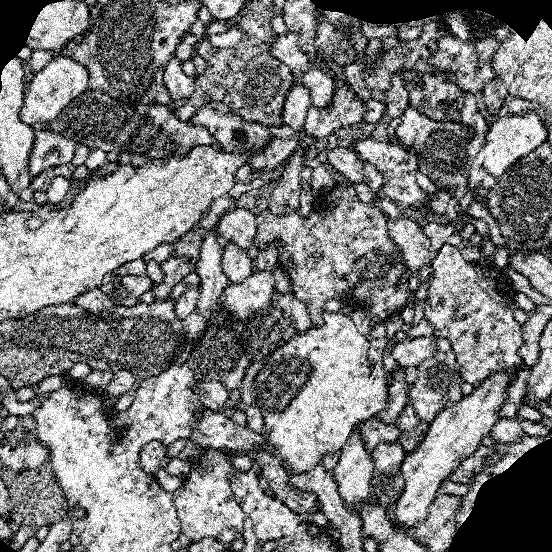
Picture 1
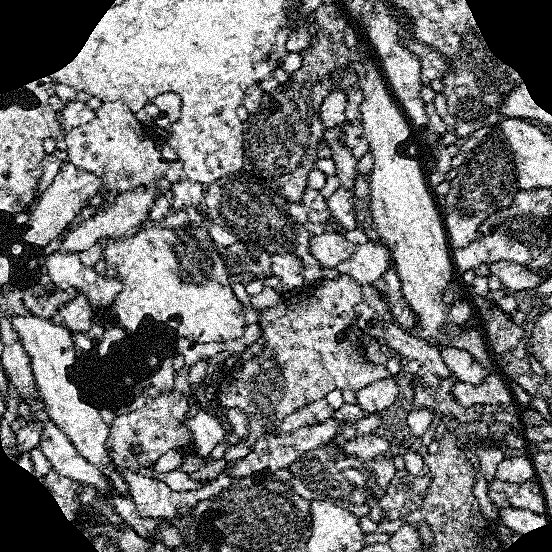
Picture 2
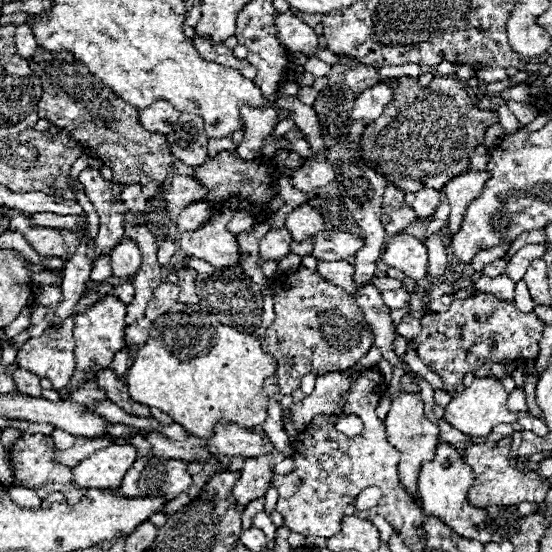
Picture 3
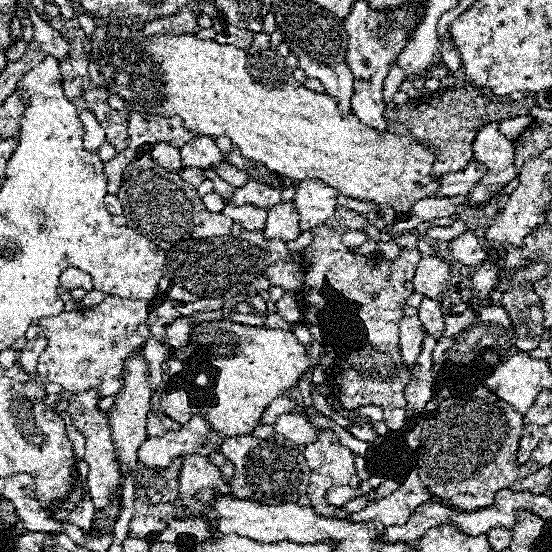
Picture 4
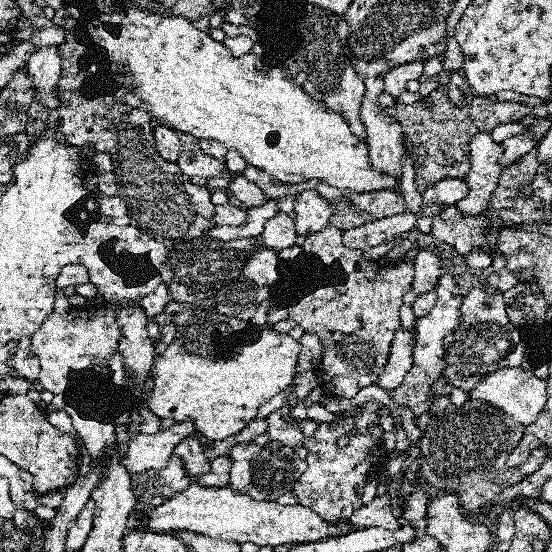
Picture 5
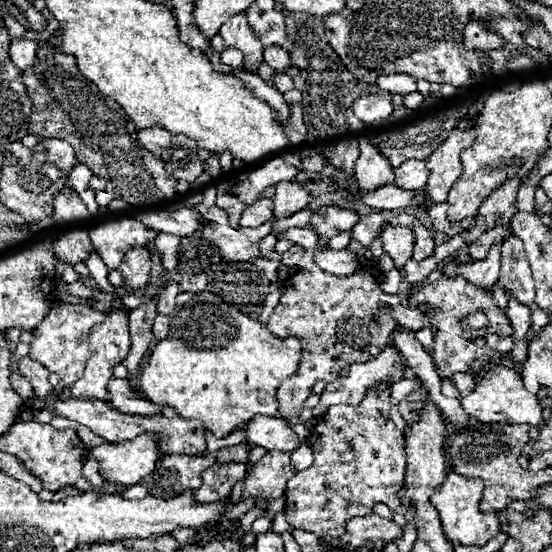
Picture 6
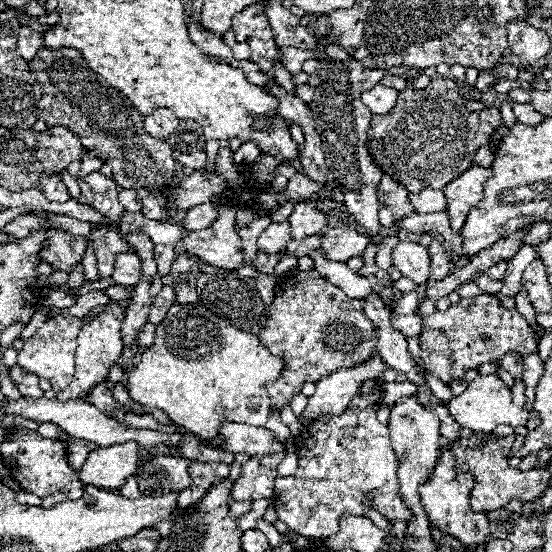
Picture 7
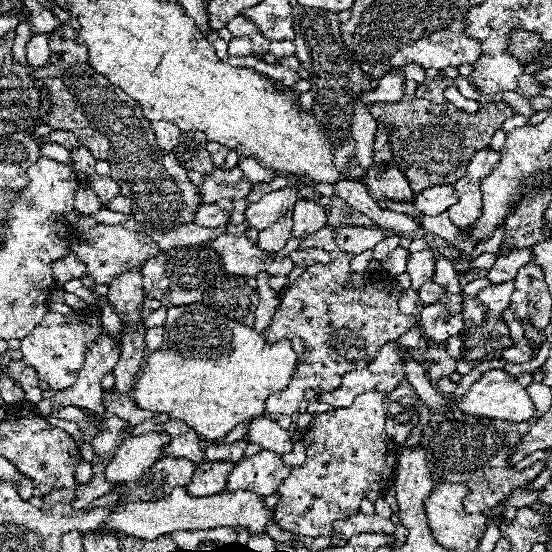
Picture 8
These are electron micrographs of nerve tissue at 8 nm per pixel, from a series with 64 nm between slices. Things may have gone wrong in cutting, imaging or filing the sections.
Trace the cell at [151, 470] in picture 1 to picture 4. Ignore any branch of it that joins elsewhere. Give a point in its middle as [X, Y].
[72, 278]

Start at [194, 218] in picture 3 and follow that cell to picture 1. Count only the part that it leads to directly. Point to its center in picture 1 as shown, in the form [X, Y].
[185, 306]

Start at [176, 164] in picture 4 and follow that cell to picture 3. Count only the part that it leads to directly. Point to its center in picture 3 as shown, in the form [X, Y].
[160, 118]

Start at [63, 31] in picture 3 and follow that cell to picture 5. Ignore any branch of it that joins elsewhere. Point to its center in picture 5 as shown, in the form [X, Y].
[156, 62]

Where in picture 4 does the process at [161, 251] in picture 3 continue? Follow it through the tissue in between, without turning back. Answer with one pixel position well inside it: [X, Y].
[162, 314]

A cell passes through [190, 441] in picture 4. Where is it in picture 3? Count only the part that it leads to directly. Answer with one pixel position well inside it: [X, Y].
[105, 470]

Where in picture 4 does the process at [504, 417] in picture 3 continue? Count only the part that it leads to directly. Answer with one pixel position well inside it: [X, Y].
[518, 383]

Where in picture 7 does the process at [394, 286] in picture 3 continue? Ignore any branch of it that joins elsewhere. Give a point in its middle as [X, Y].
[355, 287]

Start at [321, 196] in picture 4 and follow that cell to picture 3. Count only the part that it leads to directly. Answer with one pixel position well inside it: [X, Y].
[304, 223]

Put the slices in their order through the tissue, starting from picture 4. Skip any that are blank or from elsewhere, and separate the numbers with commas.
4, 2, 5, 1, 8, 6, 7, 3

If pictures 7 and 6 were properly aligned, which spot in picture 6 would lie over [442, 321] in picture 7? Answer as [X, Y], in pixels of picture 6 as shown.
[425, 302]

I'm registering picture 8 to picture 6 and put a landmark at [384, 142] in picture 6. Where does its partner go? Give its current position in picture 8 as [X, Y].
[404, 168]

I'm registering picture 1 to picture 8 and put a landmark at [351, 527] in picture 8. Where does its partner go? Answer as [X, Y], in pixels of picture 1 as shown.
[532, 343]

